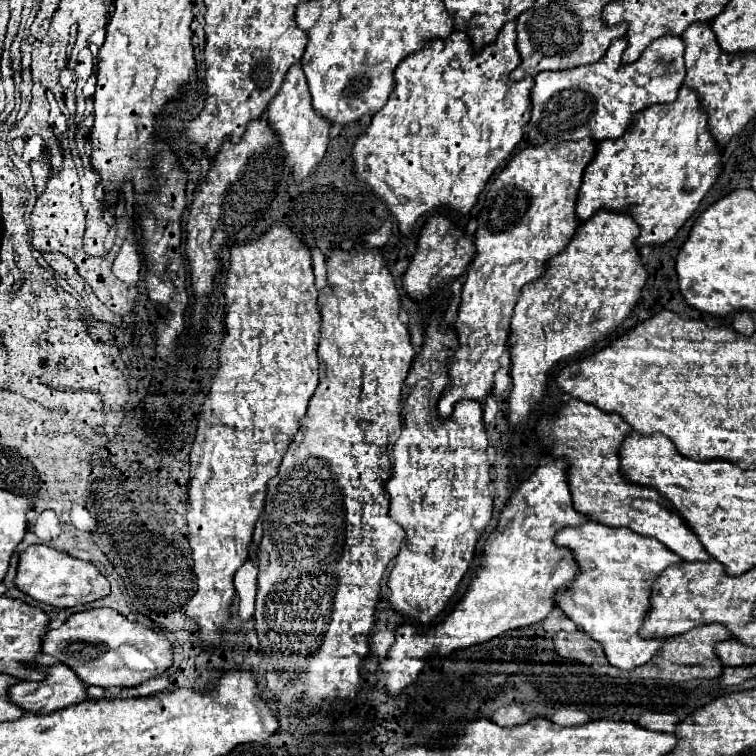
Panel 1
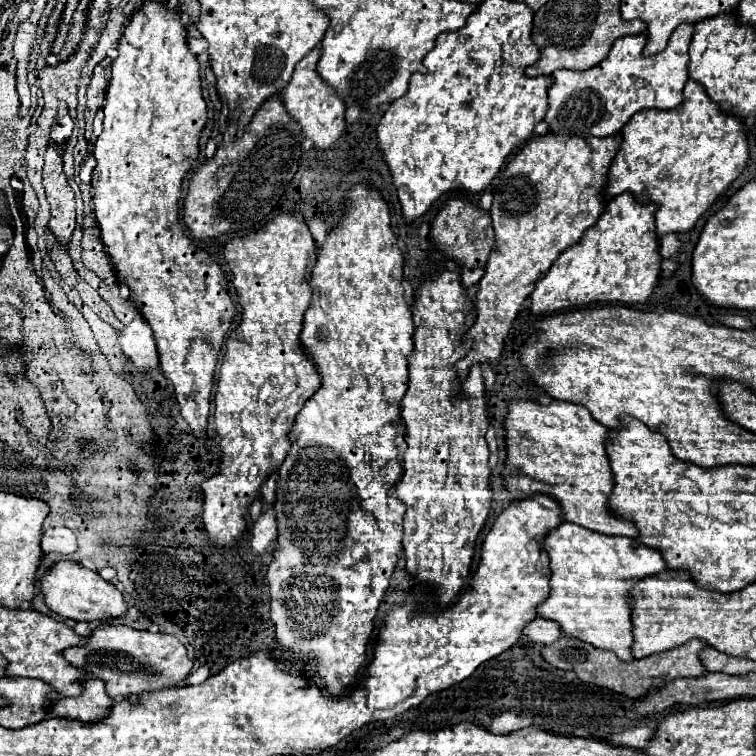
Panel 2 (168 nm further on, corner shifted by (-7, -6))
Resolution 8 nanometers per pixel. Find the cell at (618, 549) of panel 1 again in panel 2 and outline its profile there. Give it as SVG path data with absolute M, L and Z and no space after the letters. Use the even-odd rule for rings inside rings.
M562 522L556 530L550 530L544 538L542 548L550 558L550 596L536 608L536 614L552 620L560 626L560 630L572 638L580 638L594 648L612 650L620 660L630 662L630 646L632 646L632 622L630 622L630 604L628 604L628 590L636 582L646 576L658 574L666 570L664 560L656 550L648 550L646 546L632 548L630 538L624 536L606 536L600 532L592 532L588 528L580 528L572 522Z

